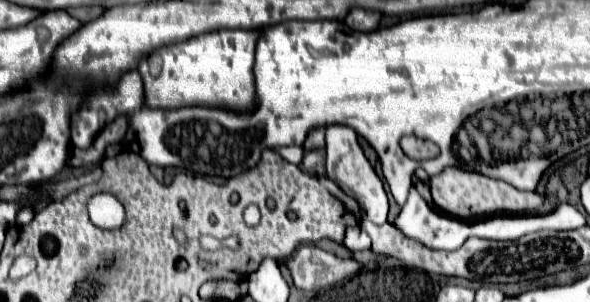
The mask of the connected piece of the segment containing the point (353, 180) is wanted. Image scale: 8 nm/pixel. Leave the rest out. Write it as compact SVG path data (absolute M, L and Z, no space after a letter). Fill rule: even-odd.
M343 125L327 127L327 175L345 193L349 193L351 197L357 199L357 203L361 205L361 211L363 211L365 219L369 219L369 221L373 221L377 225L383 225L387 221L389 205L387 205L387 193L385 193L383 181L377 177L375 169L367 161L361 145L357 141L357 133L353 129L343 127Z

